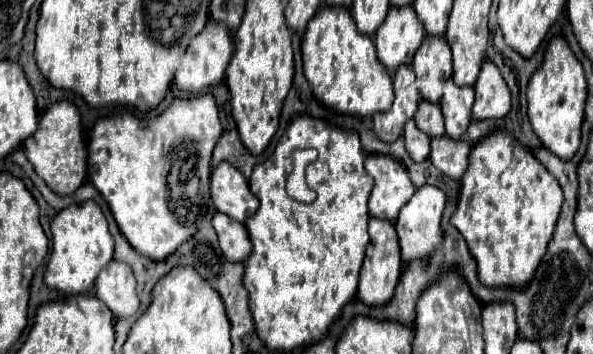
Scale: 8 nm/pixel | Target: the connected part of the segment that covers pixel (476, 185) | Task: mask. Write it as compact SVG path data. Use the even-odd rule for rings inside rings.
M497 128L471 148L451 224L465 238L485 286L521 286L533 278L545 254L561 204L563 194L557 180L513 134Z

